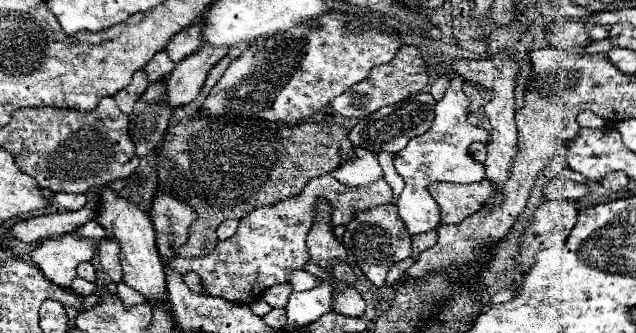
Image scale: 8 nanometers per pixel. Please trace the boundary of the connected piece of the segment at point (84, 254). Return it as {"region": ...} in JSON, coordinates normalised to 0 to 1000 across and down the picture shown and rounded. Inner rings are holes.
{"region":[[[94,706],[88,718],[69,724],[57,742],[47,772],[63,802],[63,814],[94,862],[110,862],[119,832],[123,790],[145,784],[151,742],[164,718],[132,718],[119,706]]]}

